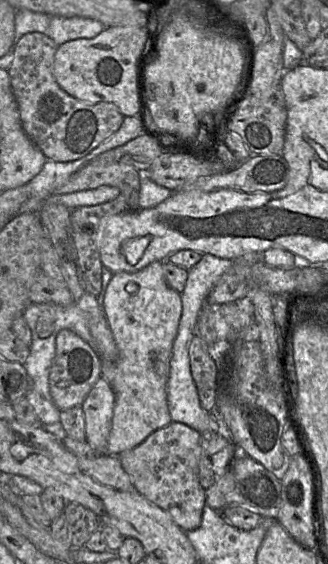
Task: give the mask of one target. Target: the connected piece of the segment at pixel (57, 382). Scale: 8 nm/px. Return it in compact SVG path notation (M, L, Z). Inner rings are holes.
M71 330L58 332L55 355L49 371L49 390L55 406L61 411L81 406L95 383L101 378L101 358L82 338Z

